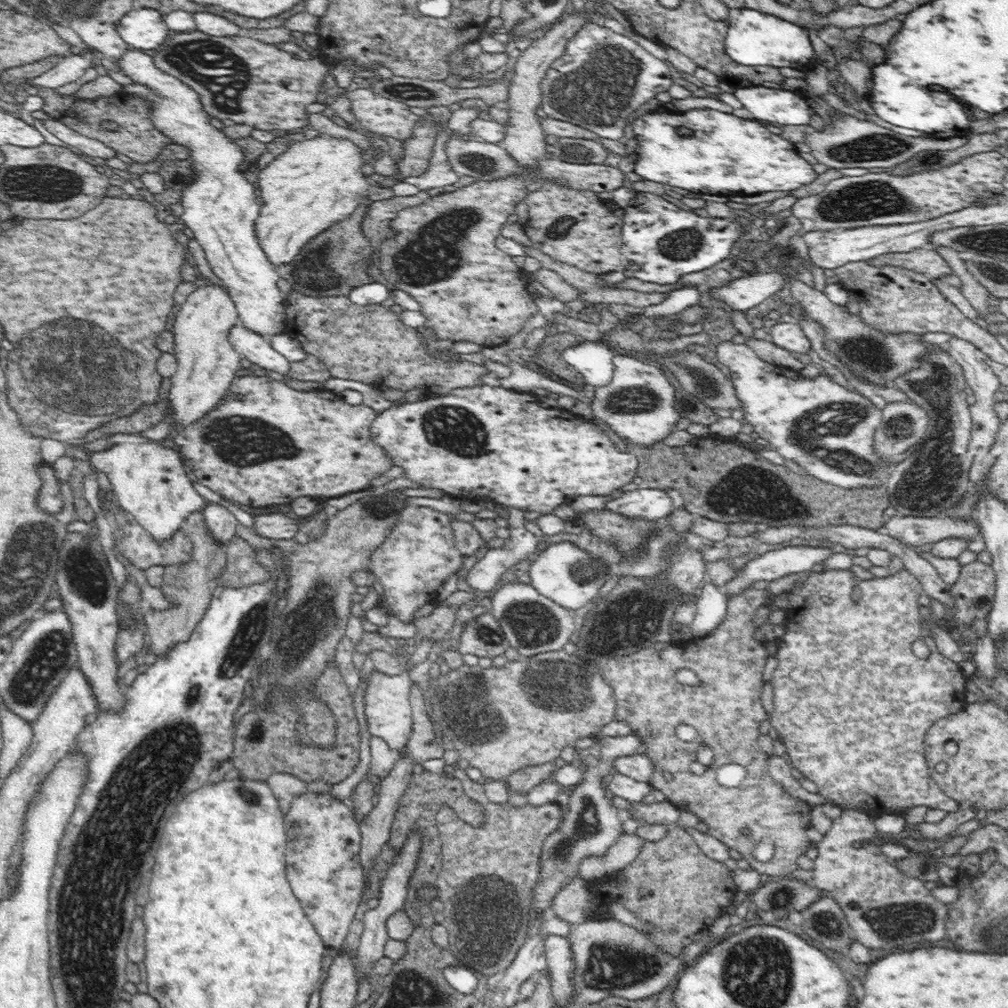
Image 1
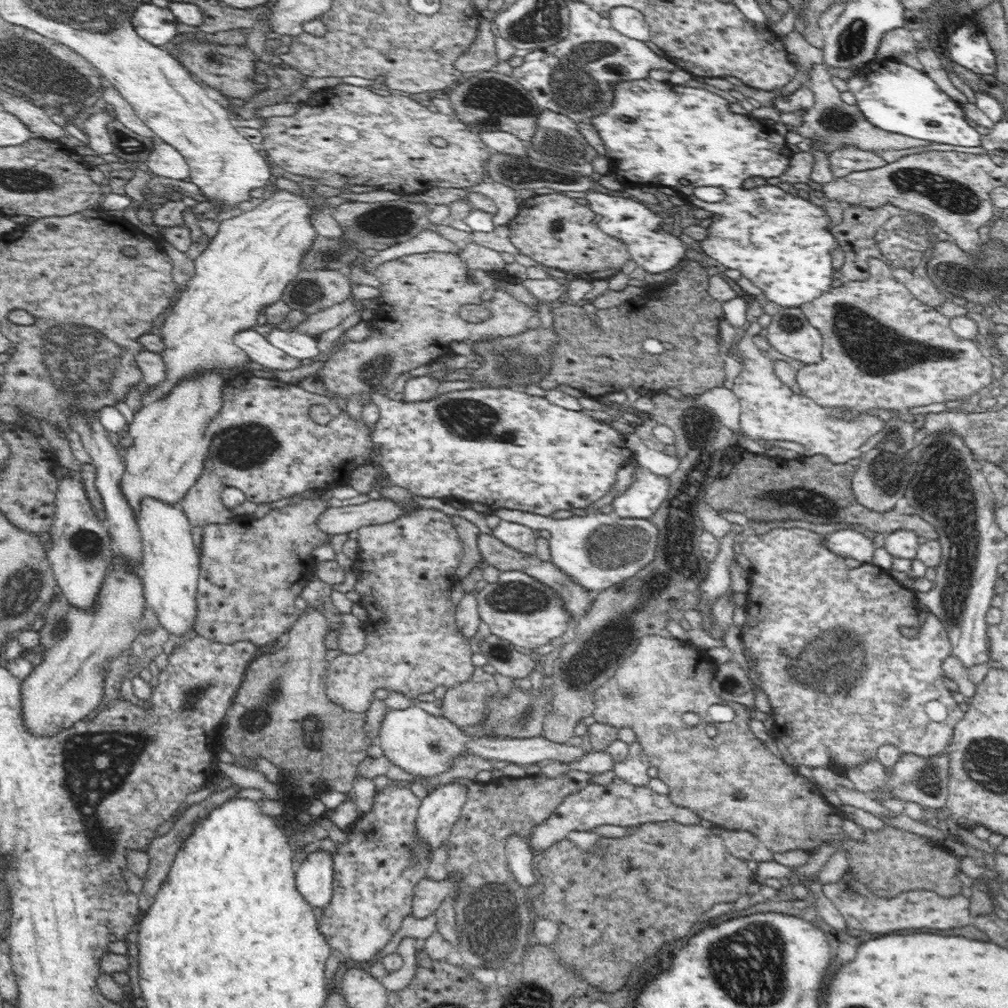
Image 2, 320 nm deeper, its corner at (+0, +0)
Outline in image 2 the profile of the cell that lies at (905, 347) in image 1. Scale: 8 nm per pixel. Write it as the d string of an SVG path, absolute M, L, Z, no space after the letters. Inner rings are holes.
M874 258L868 273L870 278L867 280L844 280L842 286L832 288L823 296L799 307L809 323L823 336L821 362L802 366L797 371L796 381L802 394L820 406L868 414L876 408L906 411L914 406L963 400L992 383L994 361L982 355L974 340L956 335L950 319L921 304L905 284L893 276L888 264Z

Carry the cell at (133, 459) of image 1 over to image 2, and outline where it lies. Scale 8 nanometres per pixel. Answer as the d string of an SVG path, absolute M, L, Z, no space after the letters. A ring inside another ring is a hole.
M142 498L140 504L141 508L139 518L137 519L143 544L143 558L141 560L143 573L140 577L144 585L146 604L152 607L158 618L158 622L167 629L169 634L176 637L182 636L186 632L190 632L189 628L194 627L196 612L198 612L196 590L200 576L201 559L194 544L192 525L186 514L177 504L162 502L157 498Z

